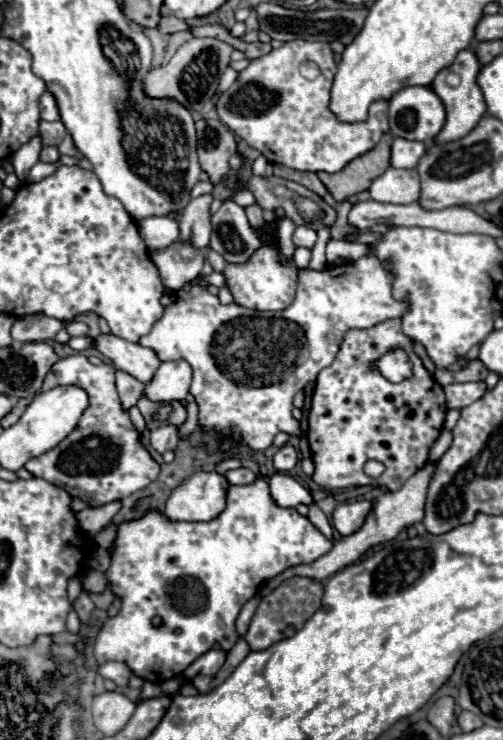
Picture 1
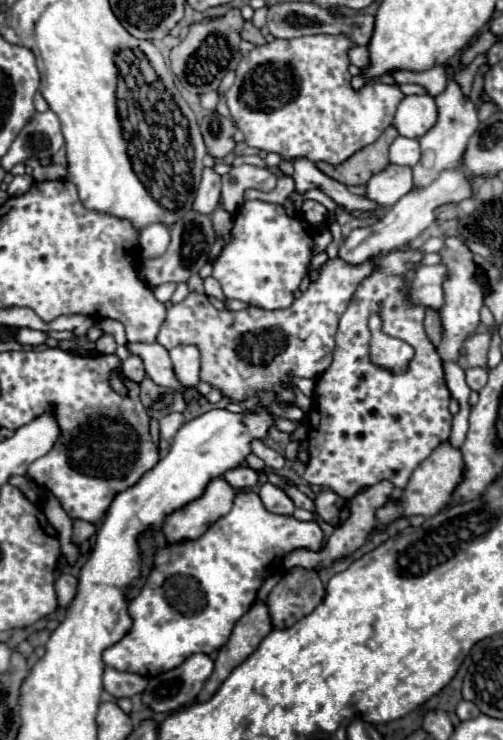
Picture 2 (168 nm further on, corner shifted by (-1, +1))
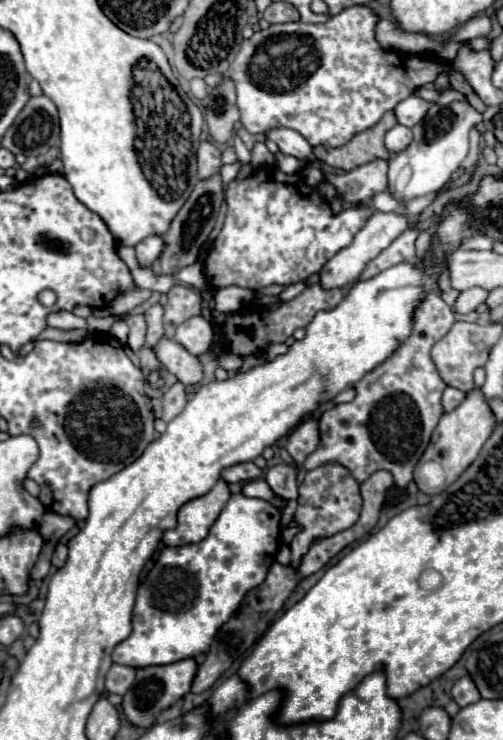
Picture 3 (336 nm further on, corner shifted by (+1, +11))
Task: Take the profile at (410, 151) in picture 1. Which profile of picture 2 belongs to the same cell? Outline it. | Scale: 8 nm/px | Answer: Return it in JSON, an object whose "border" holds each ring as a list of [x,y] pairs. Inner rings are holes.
{"border":[[[396,137],[390,145],[390,163],[414,167],[420,161],[420,147],[416,139]]]}

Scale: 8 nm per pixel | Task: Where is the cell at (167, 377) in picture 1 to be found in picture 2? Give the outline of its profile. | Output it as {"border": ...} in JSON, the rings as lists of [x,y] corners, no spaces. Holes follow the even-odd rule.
{"border":[[[178,345],[170,349],[174,371],[184,387],[196,387],[200,381],[200,351],[196,345]]]}

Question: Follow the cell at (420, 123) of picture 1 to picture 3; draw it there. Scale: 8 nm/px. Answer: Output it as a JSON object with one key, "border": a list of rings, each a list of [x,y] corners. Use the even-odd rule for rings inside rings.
{"border":[[[410,95],[408,99],[404,99],[404,101],[400,101],[400,103],[396,105],[394,113],[396,113],[396,119],[398,119],[400,125],[404,125],[404,127],[414,127],[416,123],[422,121],[422,117],[426,115],[428,107],[430,107],[428,101],[420,99],[418,95]]]}

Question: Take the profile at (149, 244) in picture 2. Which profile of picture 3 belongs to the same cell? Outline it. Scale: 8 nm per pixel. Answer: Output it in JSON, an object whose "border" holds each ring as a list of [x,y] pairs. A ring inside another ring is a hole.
{"border":[[[152,235],[152,237],[146,237],[144,241],[140,241],[138,245],[136,245],[136,257],[138,257],[138,261],[142,263],[142,265],[152,265],[154,263],[154,259],[160,255],[160,251],[162,251],[162,237],[160,235]]]}

